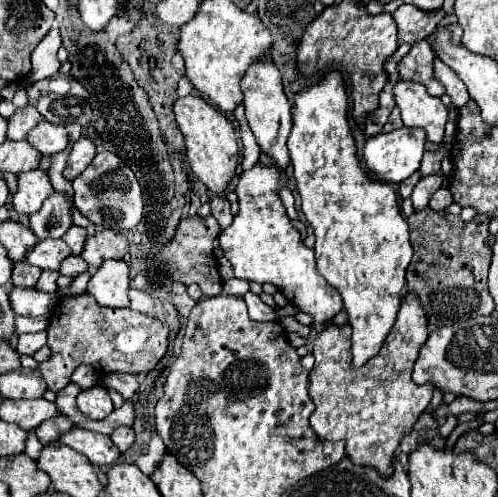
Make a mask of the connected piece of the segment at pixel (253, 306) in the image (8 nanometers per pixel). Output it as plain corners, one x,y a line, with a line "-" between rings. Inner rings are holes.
248,292
244,296
246,304
248,304
248,312
252,320
276,320
276,310
272,306
266,306
260,296
256,296
254,292

